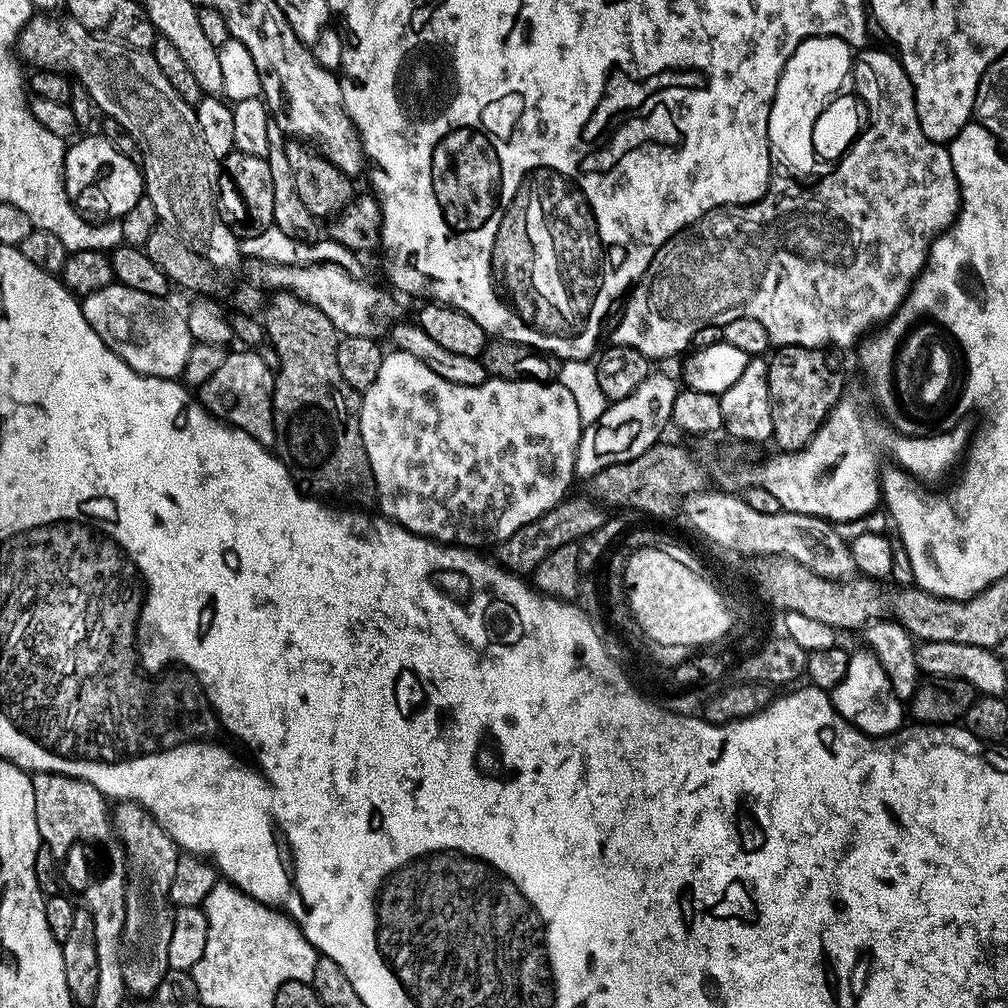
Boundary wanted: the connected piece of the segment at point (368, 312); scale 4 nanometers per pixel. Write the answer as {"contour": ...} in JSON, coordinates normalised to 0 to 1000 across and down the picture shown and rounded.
{"contour":[[[250,256],[246,258],[245,277],[262,288],[290,290],[296,296],[315,304],[327,319],[331,319],[334,329],[342,333],[369,333],[373,317],[381,313],[389,298],[380,294],[369,282],[360,277],[349,275],[343,268],[331,262],[282,263],[266,261]]]}

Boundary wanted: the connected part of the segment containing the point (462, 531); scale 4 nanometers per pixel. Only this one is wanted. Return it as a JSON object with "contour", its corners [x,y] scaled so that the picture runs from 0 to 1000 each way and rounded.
{"contour":[[[396,347],[382,348],[379,363],[375,367],[375,375],[367,379],[367,383],[357,394],[359,442],[369,463],[369,473],[373,476],[375,501],[377,500],[378,504],[376,507],[384,515],[392,516],[413,532],[422,532],[424,536],[431,536],[434,540],[450,540],[465,546],[476,542],[472,540],[491,542],[497,536],[506,534],[510,526],[522,522],[522,518],[530,518],[530,514],[542,510],[542,506],[546,506],[564,491],[563,483],[571,472],[571,447],[576,428],[573,403],[569,400],[565,387],[562,387],[562,383],[558,383],[555,379],[485,375],[477,382],[454,382],[453,379],[443,378],[442,375],[433,371],[423,359],[416,357],[411,351]]]}

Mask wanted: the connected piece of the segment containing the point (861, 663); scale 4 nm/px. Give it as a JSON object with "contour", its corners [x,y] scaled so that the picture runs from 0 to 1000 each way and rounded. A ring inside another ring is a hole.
{"contour":[[[846,646],[843,650],[843,661],[839,661],[839,669],[835,677],[831,677],[831,681],[824,684],[823,689],[825,699],[829,701],[831,708],[835,708],[835,712],[842,714],[860,730],[883,730],[887,726],[892,726],[898,717],[898,699],[887,688],[883,681],[883,673],[879,673],[875,665],[875,657],[871,657],[866,647]]]}

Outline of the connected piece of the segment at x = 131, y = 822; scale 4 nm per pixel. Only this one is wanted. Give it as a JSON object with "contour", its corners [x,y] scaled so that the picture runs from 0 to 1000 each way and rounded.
{"contour":[[[119,796],[114,799],[109,813],[114,828],[123,836],[127,848],[123,874],[125,919],[121,925],[121,966],[128,985],[135,990],[146,990],[157,982],[163,968],[169,963],[169,927],[173,898],[169,891],[169,875],[181,847],[175,836],[161,823],[161,819],[139,798]]]}

